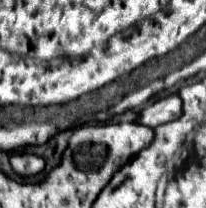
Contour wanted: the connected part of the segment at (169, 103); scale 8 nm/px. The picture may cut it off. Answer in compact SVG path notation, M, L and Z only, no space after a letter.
M169 95L165 99L159 99L155 101L151 107L147 107L141 115L139 115L139 123L147 125L147 127L157 127L157 125L163 125L163 123L169 123L169 121L175 121L183 115L183 103L181 103L181 97L179 95Z

